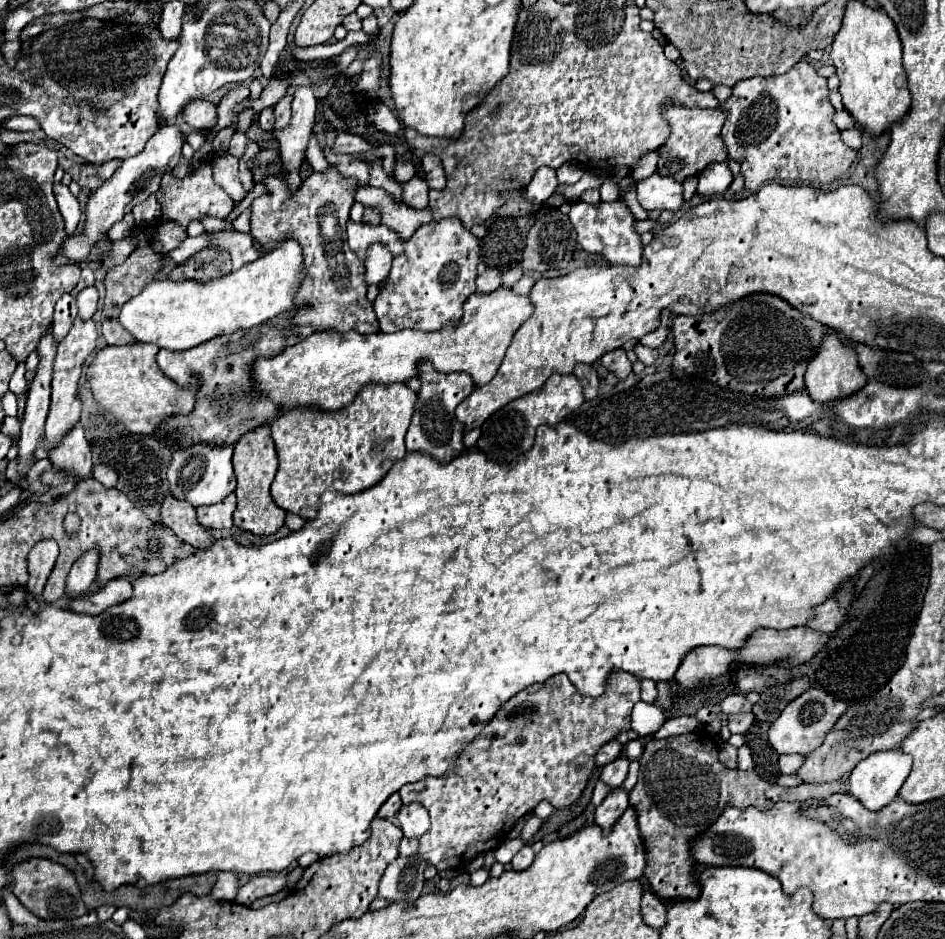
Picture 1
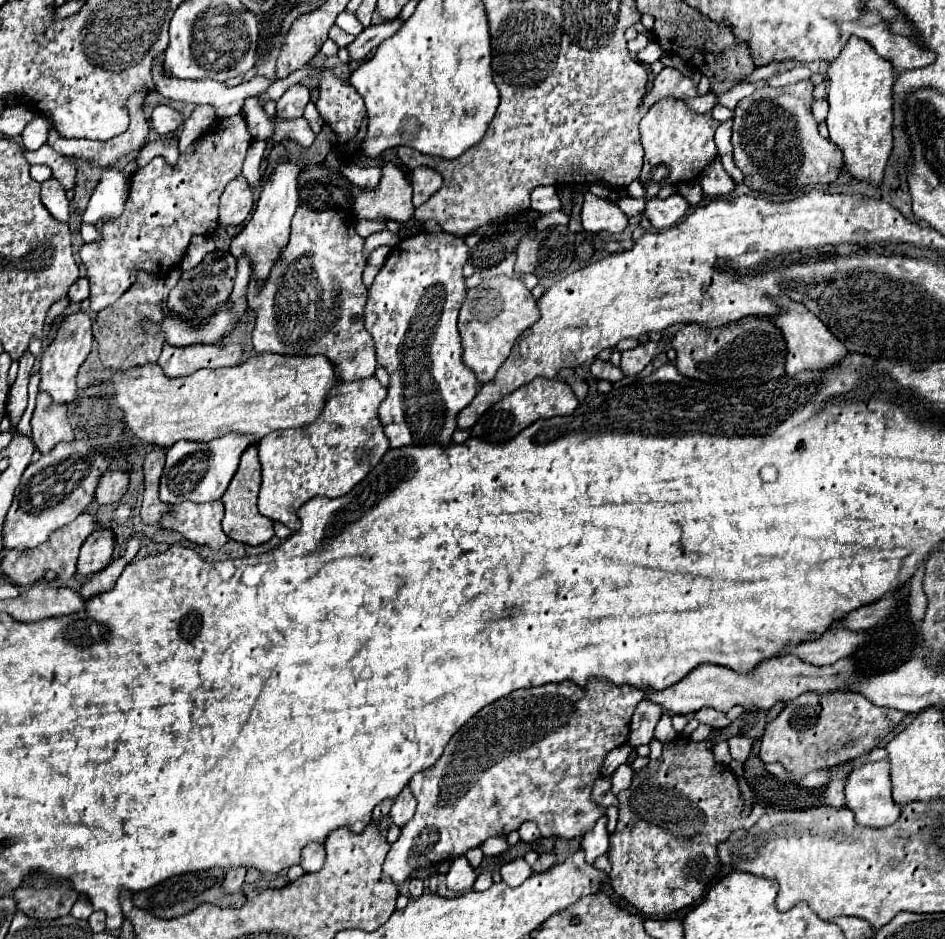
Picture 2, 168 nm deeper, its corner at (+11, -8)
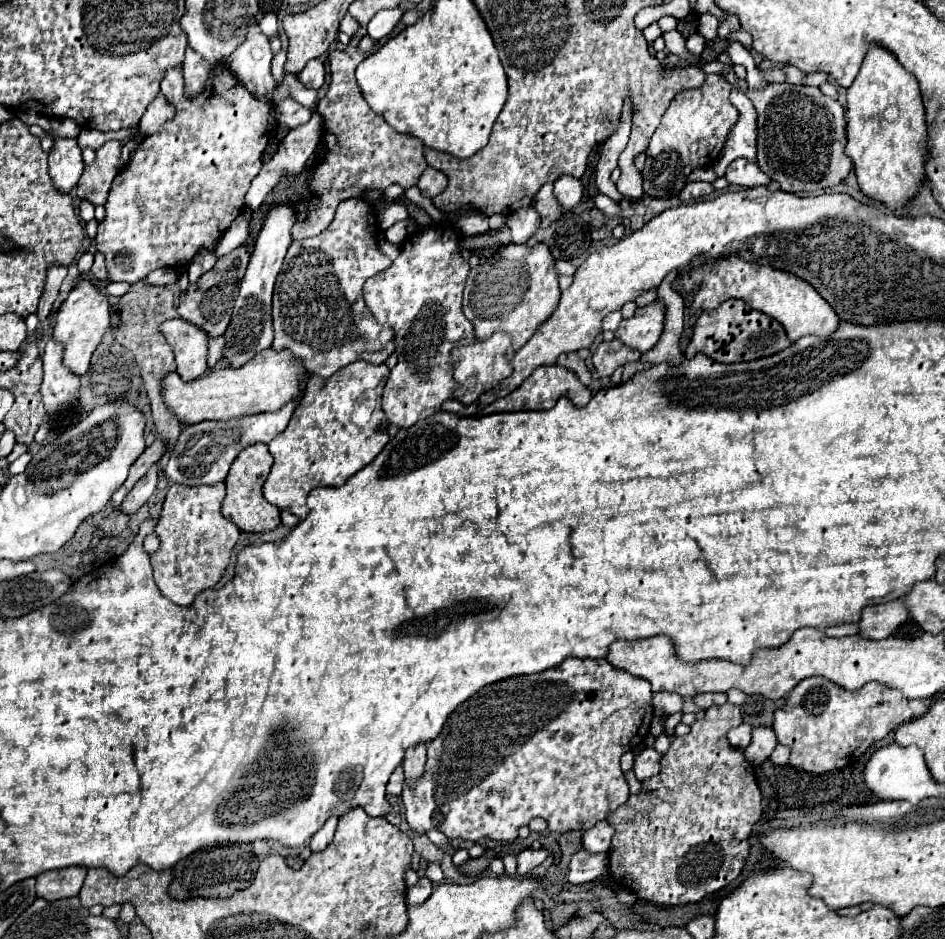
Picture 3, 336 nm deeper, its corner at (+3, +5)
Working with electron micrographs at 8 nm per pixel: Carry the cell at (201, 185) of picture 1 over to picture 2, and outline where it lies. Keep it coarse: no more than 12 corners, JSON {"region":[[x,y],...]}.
{"region":[[225,117],[175,165],[131,175],[125,211],[81,247],[91,309],[137,273],[165,277],[219,197],[253,137]]}

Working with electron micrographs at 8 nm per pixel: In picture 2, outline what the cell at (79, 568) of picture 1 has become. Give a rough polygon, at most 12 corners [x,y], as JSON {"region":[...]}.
{"region":[[101,525],[87,537],[77,579],[103,571],[115,551],[113,527]]}

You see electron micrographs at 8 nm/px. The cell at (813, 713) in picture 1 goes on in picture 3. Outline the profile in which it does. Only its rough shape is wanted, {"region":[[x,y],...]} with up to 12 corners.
{"region":[[805,678],[775,712],[793,768],[823,774],[925,712],[869,682]]}

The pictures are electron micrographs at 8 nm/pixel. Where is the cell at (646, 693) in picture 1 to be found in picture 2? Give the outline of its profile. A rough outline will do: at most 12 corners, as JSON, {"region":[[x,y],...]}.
{"region":[[643,699],[631,721],[629,745],[647,745],[663,707]]}

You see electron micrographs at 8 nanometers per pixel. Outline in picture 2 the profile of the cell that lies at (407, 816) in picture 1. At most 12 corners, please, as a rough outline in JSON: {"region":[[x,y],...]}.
{"region":[[409,785],[393,799],[391,821],[403,825],[413,817],[415,797]]}

